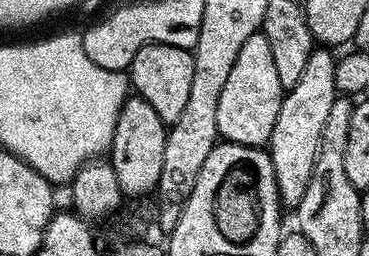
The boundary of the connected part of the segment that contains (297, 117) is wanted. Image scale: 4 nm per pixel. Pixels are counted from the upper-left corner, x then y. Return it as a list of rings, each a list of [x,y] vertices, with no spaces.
[[[314,48],[311,56],[307,56],[307,68],[303,68],[299,84],[284,91],[279,116],[275,116],[275,128],[269,137],[267,149],[275,168],[282,207],[296,208],[299,200],[303,200],[303,192],[307,192],[307,184],[311,180],[311,172],[315,168],[321,147],[323,124],[327,124],[331,104],[339,96],[339,91],[335,88],[334,61],[332,49]]]

